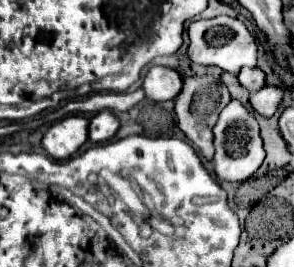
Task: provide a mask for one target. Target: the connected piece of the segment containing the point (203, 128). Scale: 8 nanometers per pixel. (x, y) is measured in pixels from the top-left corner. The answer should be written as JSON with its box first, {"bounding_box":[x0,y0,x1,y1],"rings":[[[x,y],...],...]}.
{"bounding_box":[175,76,231,160],"rings":[[[209,76],[185,78],[181,92],[175,96],[175,116],[179,122],[179,130],[187,136],[187,140],[205,160],[213,158],[213,126],[217,122],[219,112],[229,104],[229,100],[231,98],[229,98],[227,86],[215,82]]]}

